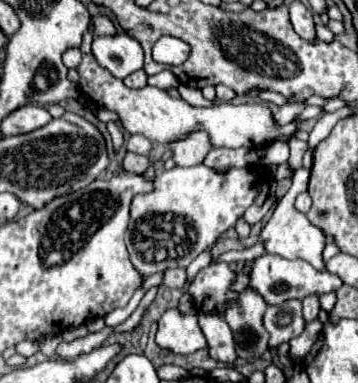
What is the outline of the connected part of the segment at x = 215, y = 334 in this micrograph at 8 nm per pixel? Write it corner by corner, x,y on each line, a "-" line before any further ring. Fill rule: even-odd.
198,312
198,324
206,336
210,358
232,364
236,360
234,338
232,338
232,332
230,332
228,324
224,322
224,318
222,316
206,316
206,312

